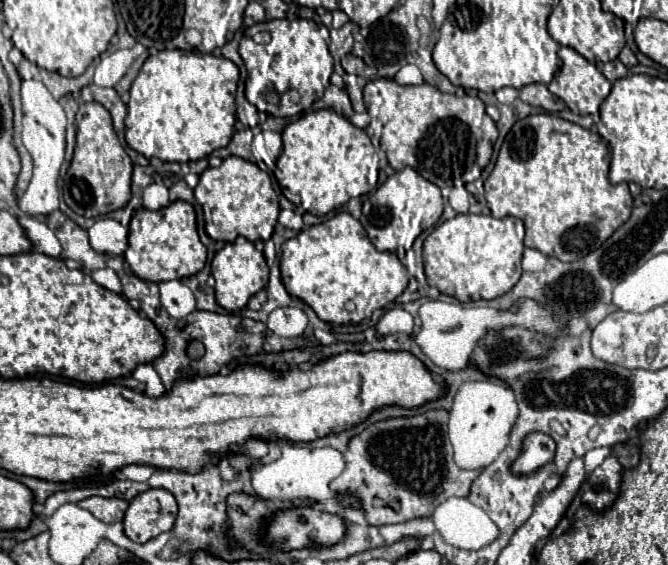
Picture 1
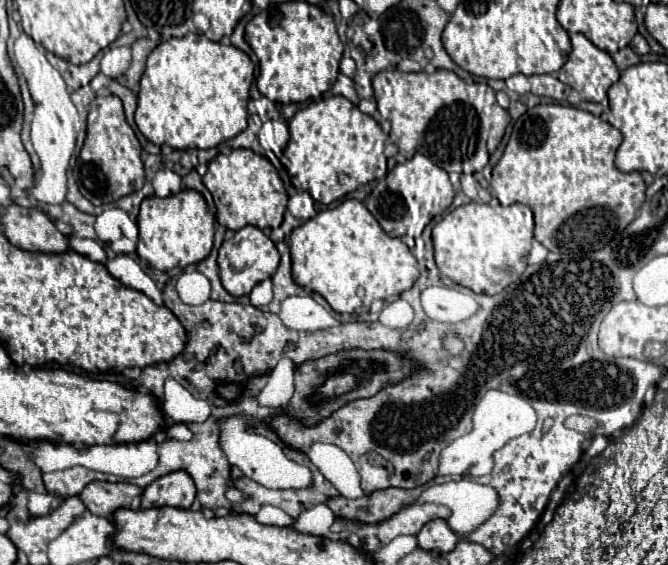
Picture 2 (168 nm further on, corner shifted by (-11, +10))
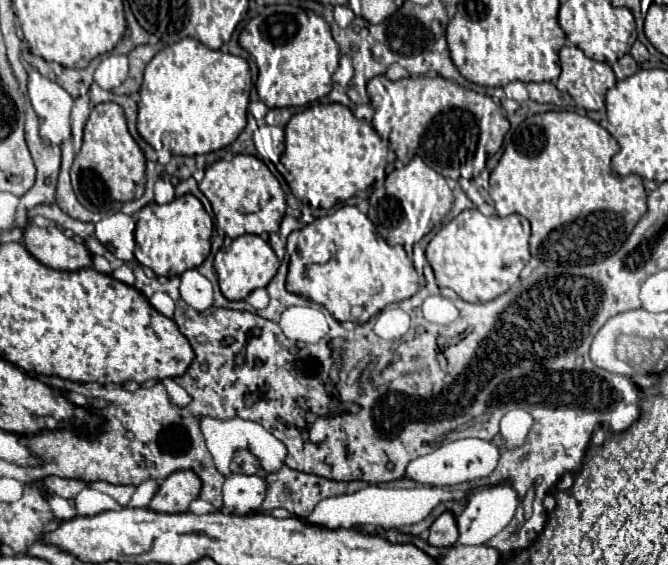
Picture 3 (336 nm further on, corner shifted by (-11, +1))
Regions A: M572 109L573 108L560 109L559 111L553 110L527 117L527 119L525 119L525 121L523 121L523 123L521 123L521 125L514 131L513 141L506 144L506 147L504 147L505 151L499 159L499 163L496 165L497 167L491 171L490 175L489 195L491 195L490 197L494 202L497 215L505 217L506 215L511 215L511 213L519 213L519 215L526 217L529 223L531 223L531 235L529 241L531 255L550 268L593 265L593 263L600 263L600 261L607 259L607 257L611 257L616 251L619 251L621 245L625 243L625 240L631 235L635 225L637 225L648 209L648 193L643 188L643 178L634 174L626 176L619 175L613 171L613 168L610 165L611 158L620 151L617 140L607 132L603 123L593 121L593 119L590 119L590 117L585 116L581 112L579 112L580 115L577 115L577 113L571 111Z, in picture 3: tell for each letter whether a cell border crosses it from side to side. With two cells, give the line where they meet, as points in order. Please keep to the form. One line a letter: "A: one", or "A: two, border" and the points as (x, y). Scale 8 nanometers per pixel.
A: one

